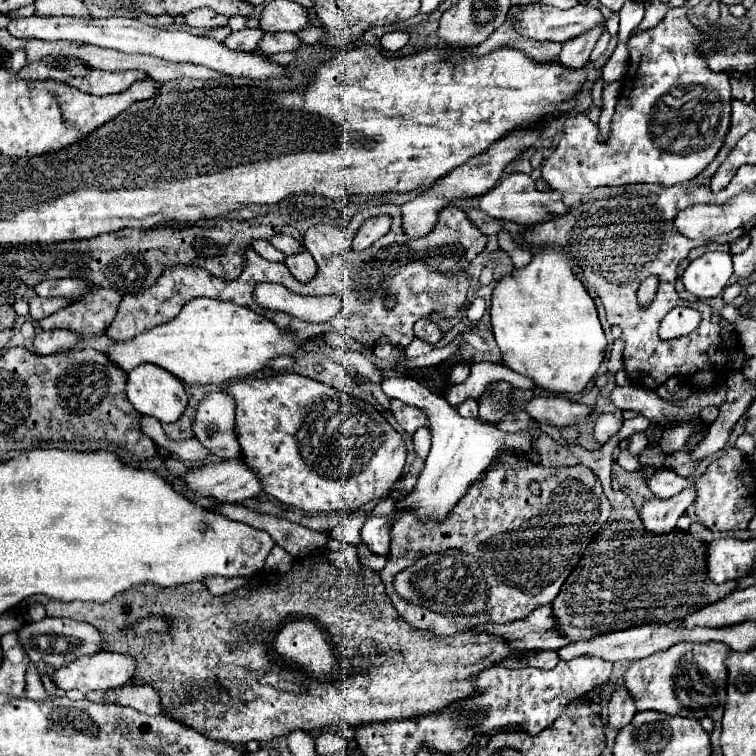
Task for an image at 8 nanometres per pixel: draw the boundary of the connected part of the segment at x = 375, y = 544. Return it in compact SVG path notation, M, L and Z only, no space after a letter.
M393 516L387 518L369 518L361 528L361 542L373 552L387 556L389 554L389 528L393 524Z

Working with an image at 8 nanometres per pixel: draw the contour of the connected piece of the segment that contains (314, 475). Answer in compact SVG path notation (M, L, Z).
M289 372L233 382L227 386L227 394L235 400L237 440L243 448L243 462L261 476L263 490L283 504L307 512L357 510L375 498L389 496L391 488L403 476L407 458L405 440L361 398Z

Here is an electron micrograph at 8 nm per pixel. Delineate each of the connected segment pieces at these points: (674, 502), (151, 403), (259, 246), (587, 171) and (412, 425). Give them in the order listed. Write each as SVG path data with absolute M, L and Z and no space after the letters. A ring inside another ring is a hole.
M685 488L683 492L661 500L661 498L649 498L643 502L641 508L641 520L649 532L665 534L671 532L677 524L677 518L695 502L695 488Z
M141 364L141 366L133 368L127 374L125 392L127 392L127 398L135 410L139 410L143 416L153 416L161 422L179 420L179 416L183 414L183 410L187 406L187 394L183 390L181 380L177 376L173 376L171 372L157 368L155 364Z
M257 240L257 242L253 242L253 248L255 248L263 258L273 260L273 262L283 262L283 258L285 258L283 252L279 252L275 246L269 244L269 240Z
M671 8L655 28L631 36L627 44L629 66L611 120L609 138L599 140L599 124L591 122L585 114L569 116L565 120L559 146L543 162L541 176L549 188L557 192L587 194L597 186L621 186L637 182L673 186L701 174L719 152L731 118L729 76L727 72L713 72L707 66L707 54L705 48L701 48L701 44L705 44L703 32L689 22L687 8Z
M391 400L391 412L395 416L395 420L399 422L399 426L407 432L407 434L413 434L417 428L427 426L427 416L423 416L423 412L419 412L419 408L415 406L409 406L405 402L399 402L399 400Z

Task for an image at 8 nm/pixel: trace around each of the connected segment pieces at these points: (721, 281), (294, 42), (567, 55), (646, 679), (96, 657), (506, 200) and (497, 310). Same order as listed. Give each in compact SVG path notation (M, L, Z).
M705 252L693 260L683 272L683 286L693 296L705 300L719 296L733 274L733 262L729 252Z
M273 32L273 34L265 34L259 50L267 52L267 54L279 54L279 52L293 52L301 46L301 40L297 34L293 32Z
M595 28L595 32L587 32L583 36L577 36L575 40L567 40L563 44L559 62L567 68L583 68L589 60L589 54L591 54L595 42L599 40L599 36L601 36L601 32L599 32L599 28Z
M679 642L665 652L637 660L625 672L625 688L635 700L637 710L657 710L687 718L711 716L721 720L727 694L725 658L729 648L723 642Z
M97 652L83 656L73 664L55 670L53 682L63 690L79 690L87 694L89 690L107 690L125 686L137 670L137 660L129 654L117 652Z
M511 172L511 174L507 174L505 178L501 178L497 182L495 188L491 188L489 192L477 196L477 202L479 202L479 208L483 212L487 212L491 218L503 218L503 220L509 220L509 222L525 224L525 226L537 224L537 222L549 220L551 216L567 212L567 206L561 202L561 196L557 192L553 192L553 194L539 192L535 188L531 176L523 174L523 172Z
M539 252L523 270L503 276L491 296L491 326L501 350L503 364L553 394L579 394L595 378L607 350L607 336L601 328L593 298L569 268L569 258L559 252Z

